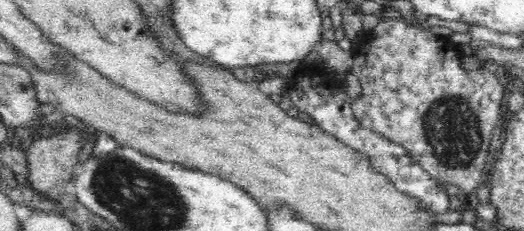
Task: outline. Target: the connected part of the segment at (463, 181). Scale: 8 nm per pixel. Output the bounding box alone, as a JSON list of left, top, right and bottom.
[350,17,506,197]

